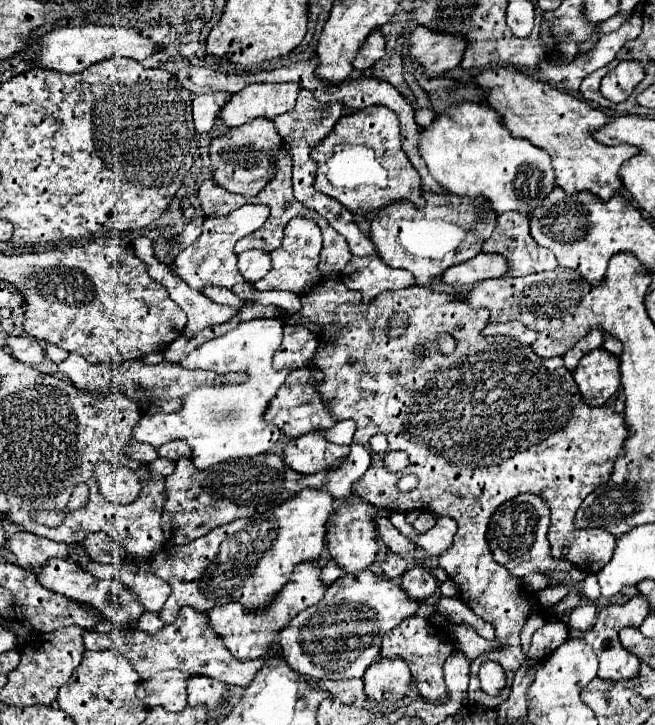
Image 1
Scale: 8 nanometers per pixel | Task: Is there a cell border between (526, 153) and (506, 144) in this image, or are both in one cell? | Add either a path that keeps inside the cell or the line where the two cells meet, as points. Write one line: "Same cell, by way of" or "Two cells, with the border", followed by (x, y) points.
Same cell, by way of (516, 148)

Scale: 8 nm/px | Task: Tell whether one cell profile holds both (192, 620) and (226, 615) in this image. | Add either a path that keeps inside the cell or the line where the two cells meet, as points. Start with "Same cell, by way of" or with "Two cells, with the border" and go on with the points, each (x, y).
Two cells, with the border (206, 614), (208, 625), (212, 628), (212, 631), (223, 639), (224, 645), (236, 659), (244, 662), (245, 660), (266, 657)

